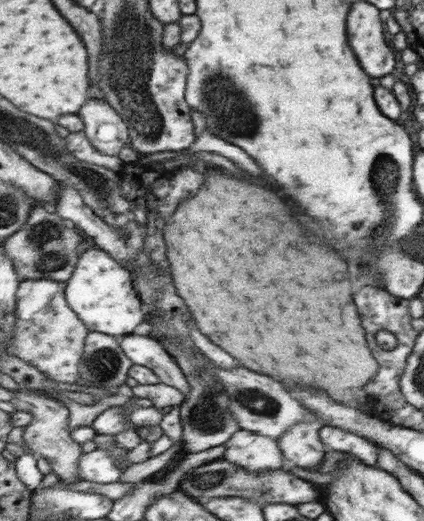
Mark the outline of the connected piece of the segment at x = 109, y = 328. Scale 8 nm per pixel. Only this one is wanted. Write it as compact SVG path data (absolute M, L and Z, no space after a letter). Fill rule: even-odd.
M100 247L90 248L78 261L77 270L66 282L66 299L91 332L125 337L141 331L146 322L144 302L135 288L133 275L113 255Z

